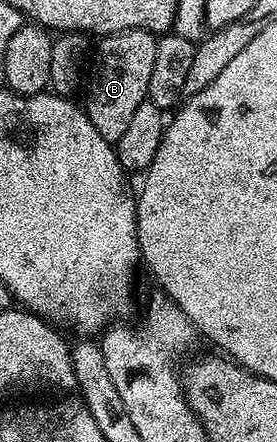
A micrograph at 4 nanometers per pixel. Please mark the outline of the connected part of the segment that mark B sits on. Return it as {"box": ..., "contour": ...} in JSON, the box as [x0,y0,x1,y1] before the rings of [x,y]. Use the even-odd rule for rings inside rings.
{"box":[81,31,157,145],"contour":[[[118,31],[115,35],[102,36],[98,40],[99,48],[96,51],[94,48],[90,56],[81,106],[97,133],[101,133],[109,144],[114,145],[124,135],[137,105],[148,102],[149,77],[153,73],[153,60],[157,53],[155,41],[156,36],[149,31]]]}

